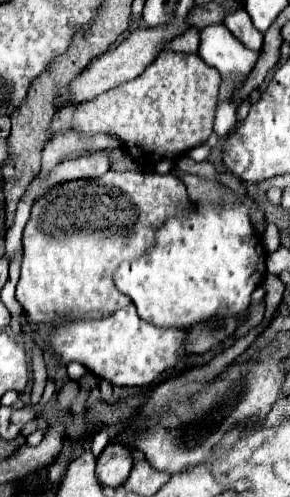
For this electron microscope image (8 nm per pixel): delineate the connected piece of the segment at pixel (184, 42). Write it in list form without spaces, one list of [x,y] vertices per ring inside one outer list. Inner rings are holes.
[[[189,28],[183,36],[175,38],[165,50],[173,50],[173,52],[197,52],[199,48],[199,30],[197,28]]]

